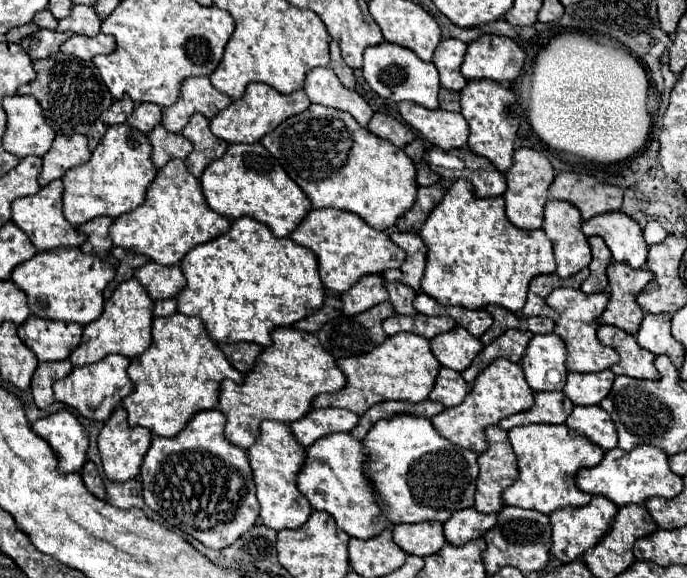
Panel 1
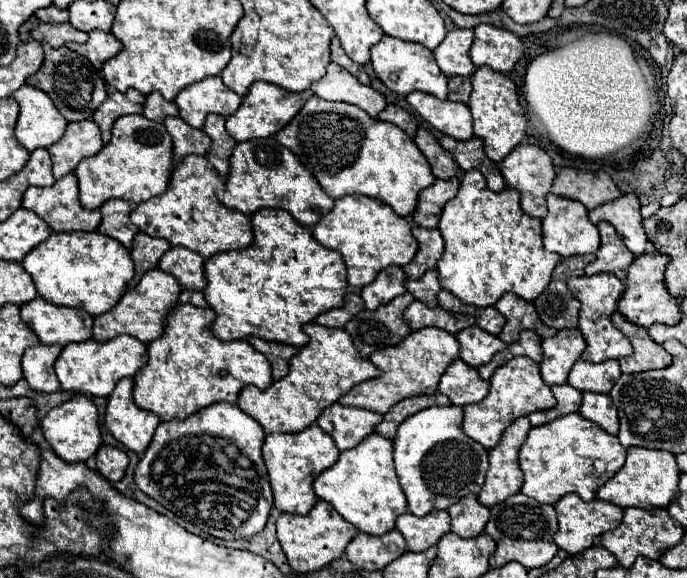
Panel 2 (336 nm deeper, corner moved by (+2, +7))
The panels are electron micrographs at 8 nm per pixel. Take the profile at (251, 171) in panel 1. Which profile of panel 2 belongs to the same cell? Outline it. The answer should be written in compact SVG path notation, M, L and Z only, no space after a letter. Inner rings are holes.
M275 138L237 142L229 164L231 168L225 186L217 192L219 202L223 202L227 208L239 210L247 216L261 208L281 208L307 228L313 228L333 208L333 198L323 192L315 176L307 172L307 168L289 148L283 148L279 142L275 142Z

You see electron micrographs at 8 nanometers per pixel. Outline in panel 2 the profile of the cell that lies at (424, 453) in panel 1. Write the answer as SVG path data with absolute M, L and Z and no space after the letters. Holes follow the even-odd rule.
M431 406L407 418L393 440L393 460L409 512L427 516L431 510L447 510L467 494L479 494L489 468L487 450L461 430L463 410L459 406Z

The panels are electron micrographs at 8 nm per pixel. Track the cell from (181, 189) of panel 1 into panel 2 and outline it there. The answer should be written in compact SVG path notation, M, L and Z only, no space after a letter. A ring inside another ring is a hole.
M185 156L181 164L171 170L167 190L135 206L131 212L131 222L141 232L163 238L171 246L189 248L203 258L211 258L219 252L245 248L253 240L251 218L223 206L215 196L219 188L223 188L223 178L219 178L211 164L207 164L205 156Z

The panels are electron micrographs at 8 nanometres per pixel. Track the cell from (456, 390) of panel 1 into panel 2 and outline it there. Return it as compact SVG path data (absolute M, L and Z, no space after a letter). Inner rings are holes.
M455 360L447 366L445 374L439 382L439 392L449 396L451 404L455 406L467 406L473 402L481 402L487 396L489 382L479 376L479 372L463 360Z

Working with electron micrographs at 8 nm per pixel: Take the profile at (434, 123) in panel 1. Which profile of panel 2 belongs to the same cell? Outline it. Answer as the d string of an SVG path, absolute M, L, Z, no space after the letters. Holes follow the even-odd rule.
M425 92L407 94L407 102L435 130L439 130L447 136L453 136L455 140L473 138L473 118L471 118L467 104L439 100Z

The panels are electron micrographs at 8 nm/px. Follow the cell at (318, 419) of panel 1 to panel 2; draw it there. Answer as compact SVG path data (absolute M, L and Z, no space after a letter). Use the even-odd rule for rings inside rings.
M331 404L319 414L317 426L335 440L339 450L349 450L355 448L367 434L371 434L381 418L381 414L371 410Z

